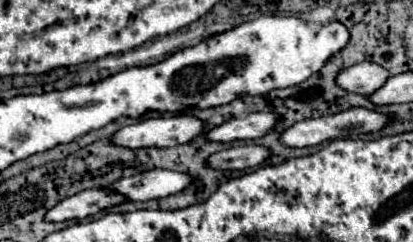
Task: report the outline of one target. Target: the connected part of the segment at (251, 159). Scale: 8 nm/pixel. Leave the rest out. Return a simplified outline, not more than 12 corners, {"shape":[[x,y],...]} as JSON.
{"shape":[[236,145],[208,159],[214,169],[254,169],[270,157],[262,145]]}

